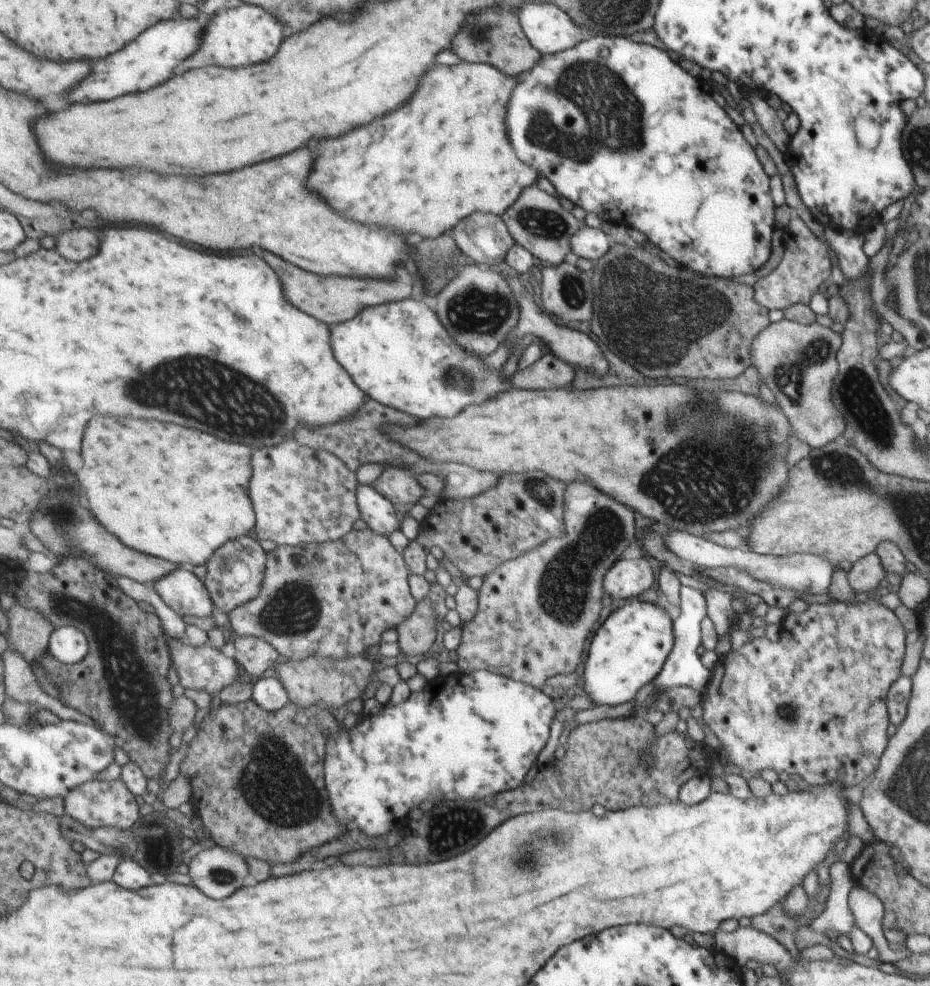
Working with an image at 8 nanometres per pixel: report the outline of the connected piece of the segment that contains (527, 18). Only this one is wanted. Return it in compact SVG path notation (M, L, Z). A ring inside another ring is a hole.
M529 2L517 14L521 32L541 55L553 55L581 41L581 29L568 13L553 4Z

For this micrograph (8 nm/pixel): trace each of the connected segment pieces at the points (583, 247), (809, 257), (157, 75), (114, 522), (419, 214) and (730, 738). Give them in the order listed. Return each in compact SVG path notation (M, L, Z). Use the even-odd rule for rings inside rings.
M582 225L573 236L571 236L571 252L585 260L595 262L607 254L611 242L601 232L601 229L594 229Z
M792 214L787 225L787 236L783 238L785 250L782 259L770 274L760 277L753 284L755 300L769 310L783 310L793 304L809 304L811 295L817 292L821 282L830 278L829 251L819 238L811 234L803 221Z
M204 16L196 18L177 17L175 20L161 20L153 28L145 30L129 48L123 48L121 52L107 56L105 60L97 60L97 72L73 92L73 98L79 102L91 102L91 100L111 100L121 94L133 94L133 92L145 92L161 82L169 80L177 68L197 52L199 40L203 36L206 24Z
M101 416L93 424L89 424L89 432L85 434L85 444L83 444L83 462L85 466L77 470L76 476L80 482L80 490L87 499L89 510L95 514L96 519L129 548L144 552L145 554L165 558L169 562L179 564L182 568L188 567L196 569L204 566L213 558L213 554L231 540L237 540L239 536L245 536L251 531L255 531L257 516L255 508L249 500L249 482L253 478L253 464L251 464L251 448L245 444L235 444L221 440L217 436L211 436L201 430L177 426L177 424L163 424L157 420L137 420L137 418L109 418Z
M437 64L421 76L419 88L403 108L387 112L361 128L349 130L347 134L341 134L341 138L313 142L321 148L321 160L317 160L317 172L313 172L313 188L317 188L327 202L337 206L337 210L345 212L345 216L353 216L353 220L361 224L381 224L385 228L415 232L427 238L435 238L454 228L473 212L502 215L541 177L535 168L511 152L501 126L509 94L521 77L503 76L488 64Z
M833 598L827 602L808 603L807 609L801 613L790 613L785 618L784 625L780 627L779 638L777 640L767 640L763 637L750 637L749 640L736 650L729 651L724 657L719 657L718 662L713 665L710 671L707 688L702 694L703 715L701 721L710 728L719 740L721 748L727 754L728 766L735 771L747 772L747 774L758 775L761 770L780 771L793 776L797 774L805 780L808 786L825 786L831 782L839 782L843 786L855 786L863 778L871 776L880 762L879 756L884 752L887 744L887 690L889 686L897 680L901 660L903 660L903 640L905 632L899 624L899 620L893 616L891 610L881 606L874 599L868 599L865 602L851 602L845 604L843 601L837 601Z

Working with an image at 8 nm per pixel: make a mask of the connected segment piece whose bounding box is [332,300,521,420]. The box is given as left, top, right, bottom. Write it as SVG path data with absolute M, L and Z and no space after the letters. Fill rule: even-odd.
M399 300L363 308L351 320L334 325L332 330L335 356L344 365L345 372L352 377L357 388L365 392L367 398L416 419L453 418L471 404L493 400L505 390L521 390L521 386L513 386L513 374L502 374L502 366L513 364L513 360L505 360L497 369L485 367L483 357L461 348L445 332L446 329L439 324L437 316L421 302Z

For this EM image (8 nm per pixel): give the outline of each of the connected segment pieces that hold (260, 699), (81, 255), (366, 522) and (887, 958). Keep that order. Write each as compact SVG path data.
M277 674L261 678L252 686L251 698L265 709L265 712L277 712L290 703L290 698Z
M85 228L65 230L55 241L55 250L75 263L83 262L99 252L99 238L95 232Z
M370 484L357 486L357 510L363 518L362 526L381 536L389 536L399 530L396 513L389 500L377 494Z
M853 882L847 896L847 906L853 916L854 925L871 938L880 956L876 963L893 963L898 956L883 937L882 920L885 911L880 898L871 890Z

